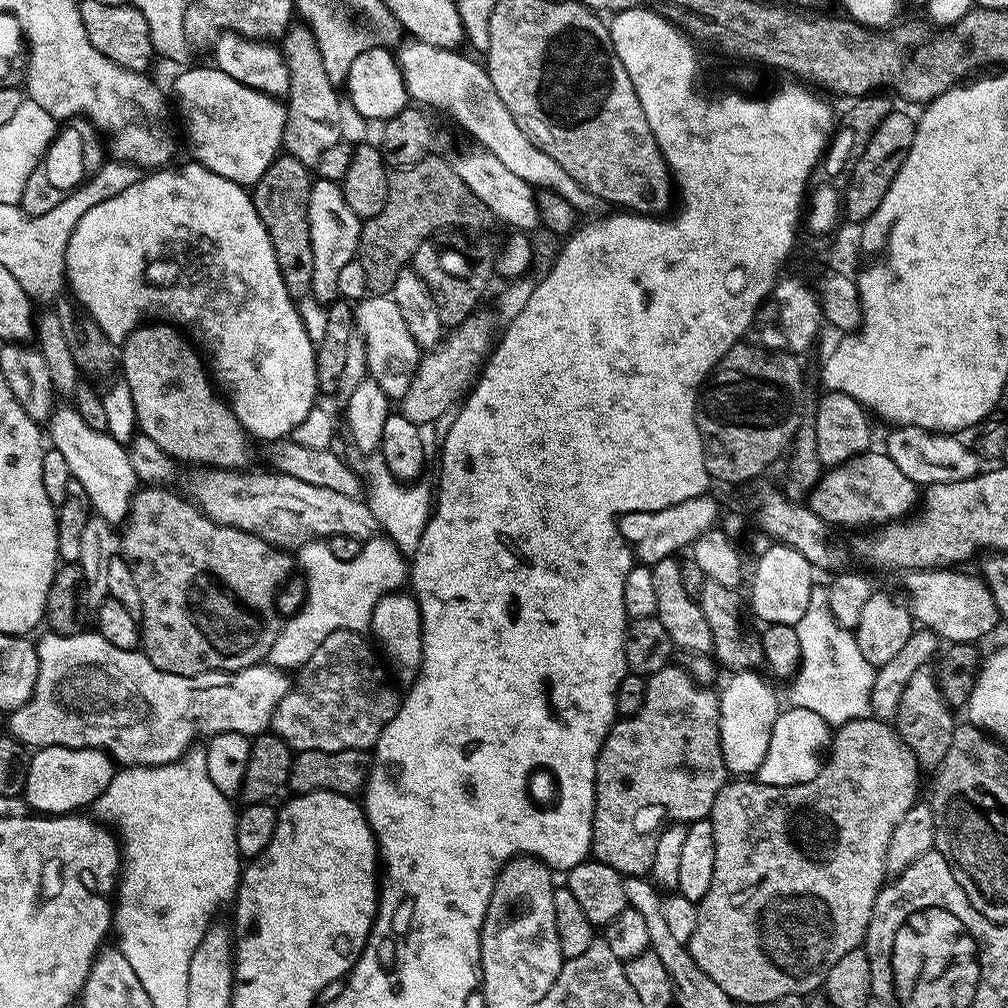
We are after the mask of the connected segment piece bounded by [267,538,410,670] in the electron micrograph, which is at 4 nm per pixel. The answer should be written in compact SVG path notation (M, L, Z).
M373 538L363 541L360 545L358 558L354 558L350 562L342 562L338 558L334 558L334 554L328 549L327 543L309 542L303 544L298 550L298 564L299 567L301 564L306 571L313 572L316 575L316 581L312 584L312 596L308 596L304 600L304 608L298 609L293 614L292 620L285 619L283 621L278 638L268 655L267 663L271 664L273 668L281 670L289 670L288 668L292 668L291 670L299 669L300 665L308 661L310 654L314 654L322 641L332 632L363 633L371 625L376 603L383 596L403 589L400 587L403 584L405 587L410 576L409 561L387 538Z

